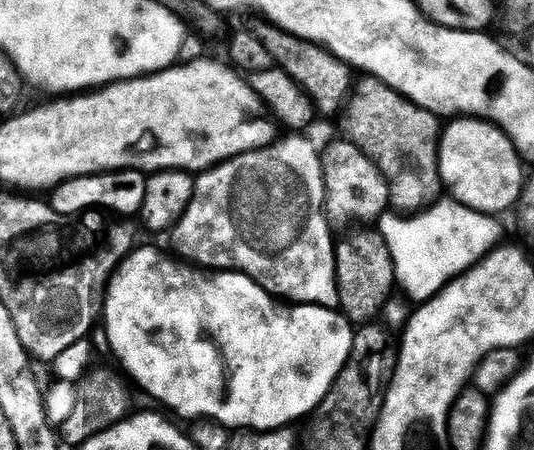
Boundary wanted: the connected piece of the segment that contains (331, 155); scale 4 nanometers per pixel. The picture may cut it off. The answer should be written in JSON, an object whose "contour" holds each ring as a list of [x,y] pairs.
{"contour":[[[348,140],[331,143],[321,154],[324,168],[325,212],[333,220],[373,220],[390,207],[390,188],[381,170],[357,145]]]}

